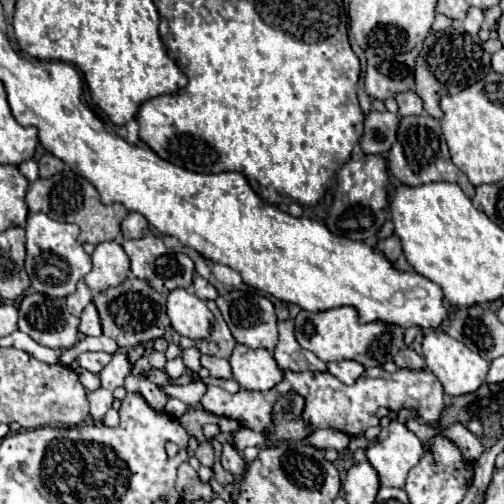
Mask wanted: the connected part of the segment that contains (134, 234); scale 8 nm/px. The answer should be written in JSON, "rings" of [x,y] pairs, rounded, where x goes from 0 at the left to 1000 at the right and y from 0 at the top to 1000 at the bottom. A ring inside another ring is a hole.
{"rings":[[[258,421],[246,437],[242,437],[242,468],[246,472],[282,472],[294,456],[294,437],[274,425],[274,421]]]}

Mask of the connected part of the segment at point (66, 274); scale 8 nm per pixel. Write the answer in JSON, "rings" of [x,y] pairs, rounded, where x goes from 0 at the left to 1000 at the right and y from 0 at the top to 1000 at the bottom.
{"rings":[[[60,425],[48,448],[52,456],[52,540],[63,571],[103,591],[127,591],[147,583],[155,556],[183,536],[183,516],[155,480],[159,452],[151,444],[127,444],[99,437],[91,425]]]}

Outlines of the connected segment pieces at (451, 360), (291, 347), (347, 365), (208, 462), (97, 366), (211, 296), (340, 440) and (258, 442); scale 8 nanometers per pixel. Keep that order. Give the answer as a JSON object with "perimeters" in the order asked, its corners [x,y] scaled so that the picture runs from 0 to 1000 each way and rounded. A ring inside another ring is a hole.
{"perimeters":[[[[849,659],[837,679],[837,698],[845,710],[849,734],[861,738],[861,746],[877,758],[881,782],[889,782],[889,786],[917,786],[917,782],[944,778],[964,754],[968,718],[960,710],[952,710],[944,698],[929,694],[917,679],[889,667],[885,659]]],[[[579,635],[552,639],[552,659],[556,659],[556,679],[544,694],[544,710],[560,734],[647,738],[647,718],[631,714],[615,694],[603,694],[591,687],[591,679],[583,671],[583,639]]],[[[675,714],[675,718],[655,718],[651,738],[663,742],[683,762],[702,762],[722,742],[722,726],[702,714]]],[[[401,877],[401,881],[393,885],[389,909],[393,909],[393,917],[397,917],[401,925],[413,925],[413,929],[425,925],[425,897],[421,897],[421,889],[417,889],[413,877]]],[[[167,698],[155,706],[155,714],[159,714],[163,730],[194,742],[210,722],[218,722],[222,702],[214,702],[214,698]]],[[[389,548],[381,567],[385,567],[385,583],[389,583],[397,595],[429,595],[429,591],[433,591],[429,571],[425,571],[413,556],[405,556],[401,548]]],[[[643,849],[643,853],[623,853],[607,877],[623,881],[627,889],[639,889],[639,893],[651,893],[651,889],[663,889],[671,897],[683,897],[690,889],[690,877],[694,877],[694,861],[679,857],[679,853],[667,853],[667,849]]],[[[476,849],[464,861],[464,881],[484,881],[484,889],[492,889],[492,885],[516,885],[516,889],[524,889],[524,885],[532,885],[524,861],[520,857],[504,857],[496,849]]]]}

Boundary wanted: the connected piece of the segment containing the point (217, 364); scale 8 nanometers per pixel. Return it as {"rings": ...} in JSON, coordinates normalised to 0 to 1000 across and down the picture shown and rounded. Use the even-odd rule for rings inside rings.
{"rings":[[[401,706],[401,726],[417,738],[425,750],[460,750],[460,730],[452,714],[429,710],[429,706]]]}

